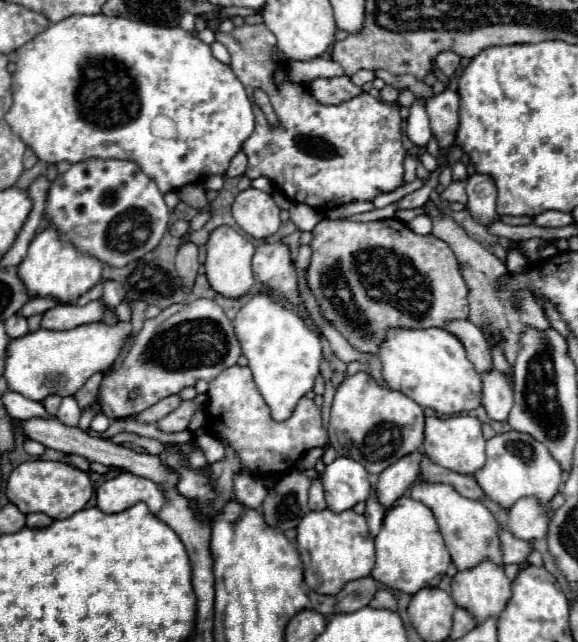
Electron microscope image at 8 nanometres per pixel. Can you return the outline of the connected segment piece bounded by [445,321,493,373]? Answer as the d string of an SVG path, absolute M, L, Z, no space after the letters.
M451 321L445 329L463 341L463 345L467 349L467 357L477 367L479 373L487 373L489 369L493 369L491 349L489 349L481 329L477 329L477 325L473 325L471 321Z

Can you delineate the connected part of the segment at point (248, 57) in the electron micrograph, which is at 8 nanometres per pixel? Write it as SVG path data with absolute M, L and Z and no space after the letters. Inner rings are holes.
M243 25L233 31L233 35L217 33L219 43L227 47L231 53L231 69L237 79L249 91L249 99L253 103L255 113L255 131L249 135L247 143L243 143L243 151L247 147L247 177L257 179L261 175L269 177L291 201L305 203L313 209L331 209L351 201L373 201L381 193L389 193L405 185L403 181L403 159L405 149L401 143L401 117L399 107L383 103L369 93L361 93L341 105L321 105L313 101L313 95L305 85L295 85L287 79L283 65L273 61L275 35L265 25ZM253 89L261 89L267 93L275 115L279 117L279 127L271 129L261 107L253 101Z

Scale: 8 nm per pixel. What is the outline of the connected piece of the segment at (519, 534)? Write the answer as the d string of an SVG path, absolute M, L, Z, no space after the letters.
M523 497L519 499L511 511L507 527L509 533L513 533L517 539L523 541L539 541L547 535L547 507L541 507L535 499Z

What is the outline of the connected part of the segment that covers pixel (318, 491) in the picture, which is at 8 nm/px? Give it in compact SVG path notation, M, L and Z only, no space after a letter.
M313 479L311 487L309 487L309 509L317 511L317 509L325 509L325 497L323 497L323 483L321 479Z

